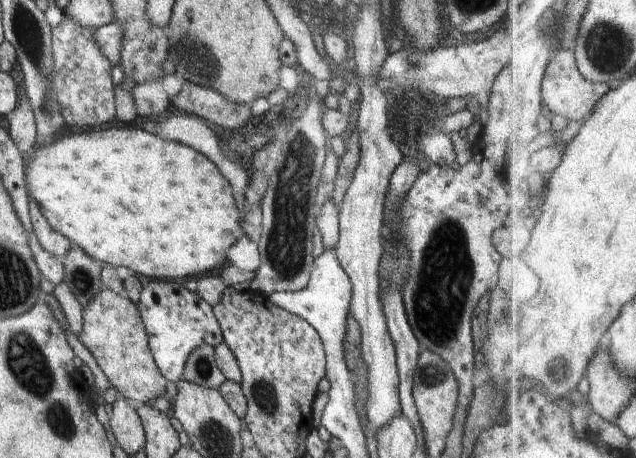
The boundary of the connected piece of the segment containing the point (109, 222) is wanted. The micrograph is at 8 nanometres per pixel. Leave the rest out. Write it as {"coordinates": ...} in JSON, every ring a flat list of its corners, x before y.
{"coordinates":[[110,127,110,129,94,129,93,131,82,131,82,133,64,133,56,137,52,143,42,143,34,146,31,152,24,155,24,175,26,191,32,197,48,225,64,235,70,243,80,247,86,255,96,259,100,263,108,263,116,268,124,265,132,269,143,280,166,280,178,279,180,277,191,277,193,279,201,275,215,274,228,263,228,249,238,243,244,237,244,227,241,226,242,214,238,213,238,205,232,193,232,185,228,179,220,173,218,165,214,165,206,155,202,155,189,145,178,143,170,139,162,139,154,133,143,129,130,129,130,127]]}

